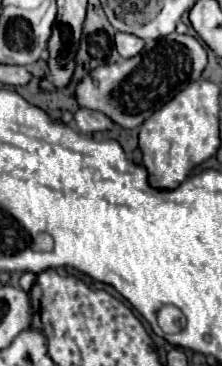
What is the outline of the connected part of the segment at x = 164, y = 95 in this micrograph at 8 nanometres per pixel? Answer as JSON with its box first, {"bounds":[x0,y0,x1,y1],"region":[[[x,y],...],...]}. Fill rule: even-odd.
{"bounds":[74,34,206,130],"region":[[[168,34],[160,40],[146,42],[144,50],[134,58],[120,60],[114,64],[98,66],[88,76],[84,76],[74,92],[80,108],[90,108],[108,116],[116,126],[132,130],[138,128],[148,116],[172,100],[188,82],[202,76],[206,68],[204,46],[188,34]]]}

